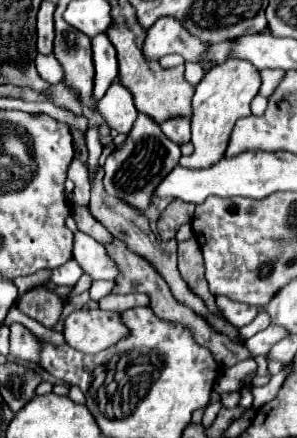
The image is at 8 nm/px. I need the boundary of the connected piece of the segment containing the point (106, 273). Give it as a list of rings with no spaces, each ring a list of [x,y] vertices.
[[[81,231],[75,233],[73,257],[83,267],[83,271],[89,273],[93,279],[117,279],[119,277],[117,263],[109,257],[105,247],[99,245],[87,233],[81,233]]]

